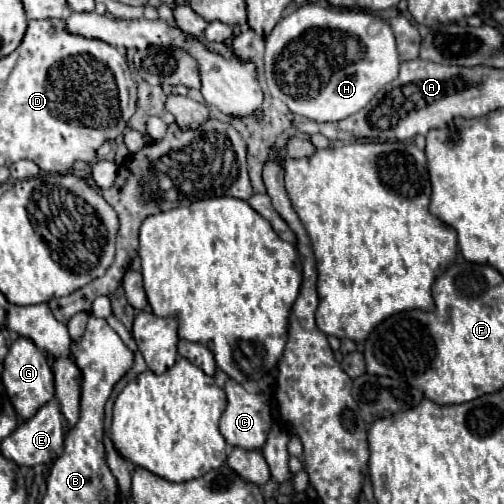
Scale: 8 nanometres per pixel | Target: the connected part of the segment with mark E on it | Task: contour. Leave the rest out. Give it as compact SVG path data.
M57 400L47 402L33 418L25 420L13 434L9 434L1 442L1 452L5 458L17 462L19 466L49 464L59 458L59 454L63 454L63 414L59 410Z

